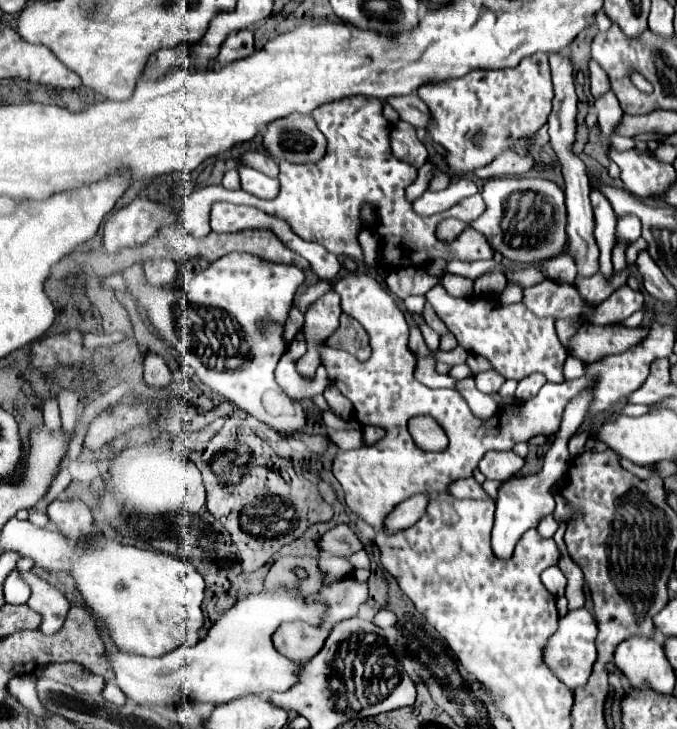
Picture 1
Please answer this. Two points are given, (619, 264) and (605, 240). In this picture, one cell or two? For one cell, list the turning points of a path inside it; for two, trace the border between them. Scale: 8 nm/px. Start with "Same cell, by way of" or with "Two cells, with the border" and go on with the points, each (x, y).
Two cells, with the border (614, 272), (612, 264), (612, 252), (616, 244)

